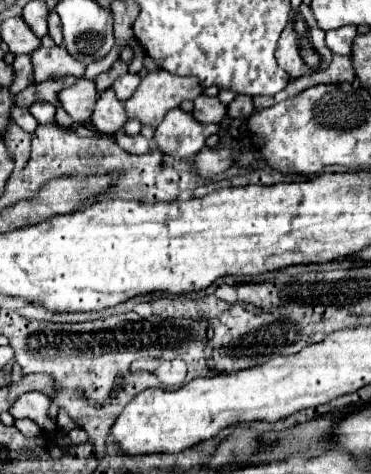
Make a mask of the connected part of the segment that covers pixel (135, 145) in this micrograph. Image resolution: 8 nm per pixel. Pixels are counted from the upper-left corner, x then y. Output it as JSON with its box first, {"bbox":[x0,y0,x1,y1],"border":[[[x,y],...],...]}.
{"bbox":[115,131,151,155],"border":[[[117,131],[115,133],[115,141],[129,153],[135,153],[135,155],[143,155],[143,153],[149,153],[151,151],[151,143],[143,137],[143,135],[135,135],[135,137],[127,137],[123,131]]]}

